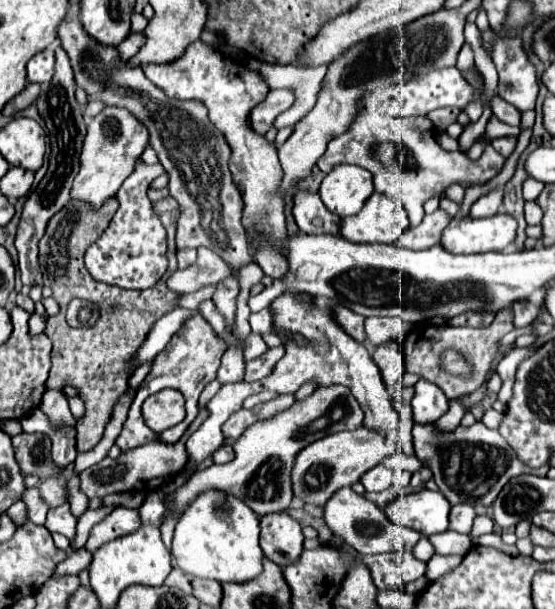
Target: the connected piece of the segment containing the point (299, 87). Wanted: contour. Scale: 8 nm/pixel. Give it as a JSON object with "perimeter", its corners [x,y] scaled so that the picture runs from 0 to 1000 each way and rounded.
{"perimeter":[[[454,102],[450,112],[465,122],[472,122],[490,148],[515,144],[515,148],[526,148],[533,158],[530,174],[519,177],[515,184],[508,184],[494,197],[490,207],[497,213],[512,210],[515,204],[533,204],[537,194],[544,194],[566,174],[569,154],[577,148],[577,138],[591,115],[587,108],[541,112],[541,108],[486,108],[486,105],[472,105],[472,102]]]}

